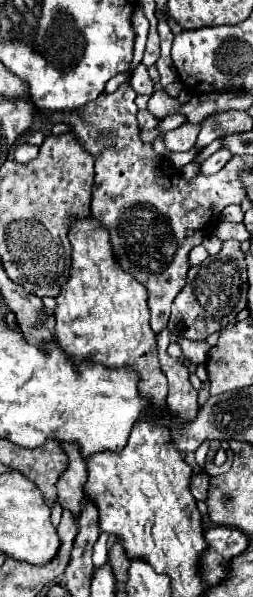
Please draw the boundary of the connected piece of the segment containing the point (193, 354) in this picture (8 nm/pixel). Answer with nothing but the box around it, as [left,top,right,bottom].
[176,336,208,364]

